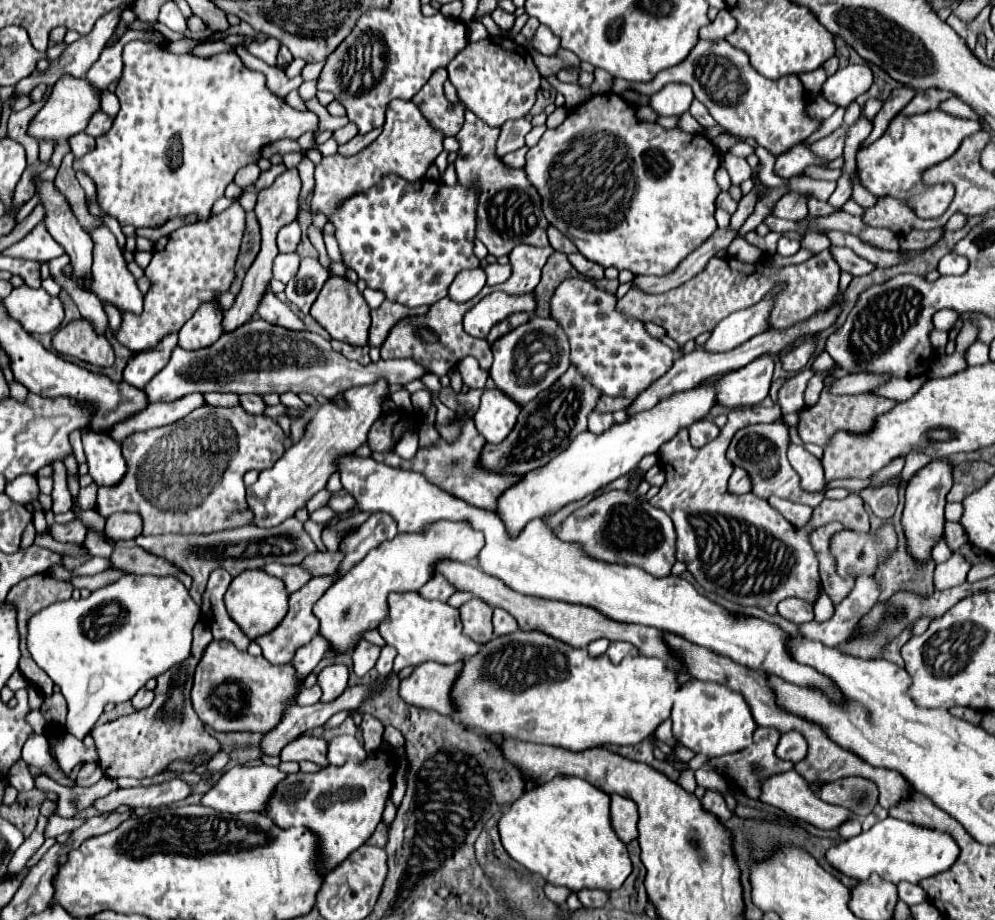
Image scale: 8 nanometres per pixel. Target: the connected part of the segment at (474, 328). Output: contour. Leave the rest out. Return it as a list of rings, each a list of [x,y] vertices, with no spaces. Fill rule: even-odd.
[[[491,293],[483,297],[463,319],[463,327],[469,335],[485,339],[493,325],[507,319],[513,313],[529,313],[535,315],[535,293],[509,295],[509,293]]]

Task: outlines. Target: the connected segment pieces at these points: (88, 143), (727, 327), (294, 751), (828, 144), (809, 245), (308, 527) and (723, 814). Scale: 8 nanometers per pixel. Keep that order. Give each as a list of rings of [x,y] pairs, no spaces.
[[[77,133],[75,137],[69,139],[69,143],[71,143],[71,153],[73,153],[77,159],[83,157],[85,153],[89,153],[89,151],[95,147],[95,139],[89,137],[87,133]]]
[[[765,297],[759,305],[755,305],[755,309],[731,313],[713,329],[703,349],[709,353],[725,353],[739,347],[753,335],[767,329],[767,313],[771,313],[771,297]]]
[[[301,735],[281,751],[281,761],[313,761],[327,767],[327,741],[311,735]]]
[[[837,129],[831,135],[827,135],[825,139],[819,139],[817,143],[813,143],[809,149],[813,155],[817,155],[819,159],[825,161],[835,161],[837,157],[843,155],[843,143],[845,143],[845,129]]]
[[[809,231],[807,237],[801,241],[801,247],[819,253],[819,251],[823,251],[823,249],[829,249],[829,247],[831,247],[831,241],[829,241],[827,235],[819,235],[819,233],[815,233],[815,231]]]
[[[308,520],[304,523],[304,529],[311,535],[311,538],[313,539],[314,543],[319,547],[319,549],[324,550],[324,544],[321,540],[321,535],[324,530],[324,528],[328,527],[332,524],[332,522],[335,522],[334,520],[329,520],[323,524],[315,523],[312,520]]]
[[[707,791],[705,797],[701,799],[701,805],[703,805],[705,811],[713,813],[719,819],[719,823],[725,823],[725,821],[729,821],[733,817],[733,813],[725,805],[725,799],[717,791]]]

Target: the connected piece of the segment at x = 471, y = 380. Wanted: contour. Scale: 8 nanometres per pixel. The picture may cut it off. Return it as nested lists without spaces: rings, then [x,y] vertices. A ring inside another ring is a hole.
[[[465,357],[461,361],[461,377],[463,377],[463,383],[467,387],[471,387],[471,389],[483,389],[485,381],[489,377],[489,371],[481,369],[475,357]]]

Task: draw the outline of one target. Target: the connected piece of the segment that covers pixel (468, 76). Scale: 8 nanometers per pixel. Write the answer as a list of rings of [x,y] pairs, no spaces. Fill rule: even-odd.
[[[493,37],[469,43],[449,63],[447,71],[459,101],[489,127],[501,127],[509,119],[525,117],[535,103],[541,81],[541,75],[527,49],[519,47],[519,51],[507,51],[503,49],[501,41]]]

